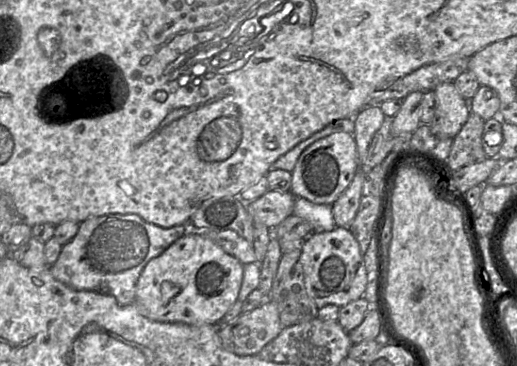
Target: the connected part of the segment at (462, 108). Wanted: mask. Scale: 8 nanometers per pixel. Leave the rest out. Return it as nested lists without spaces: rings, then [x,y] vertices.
[[[444,82],[435,89],[435,114],[432,133],[439,139],[454,138],[467,122],[470,109],[453,82]]]

